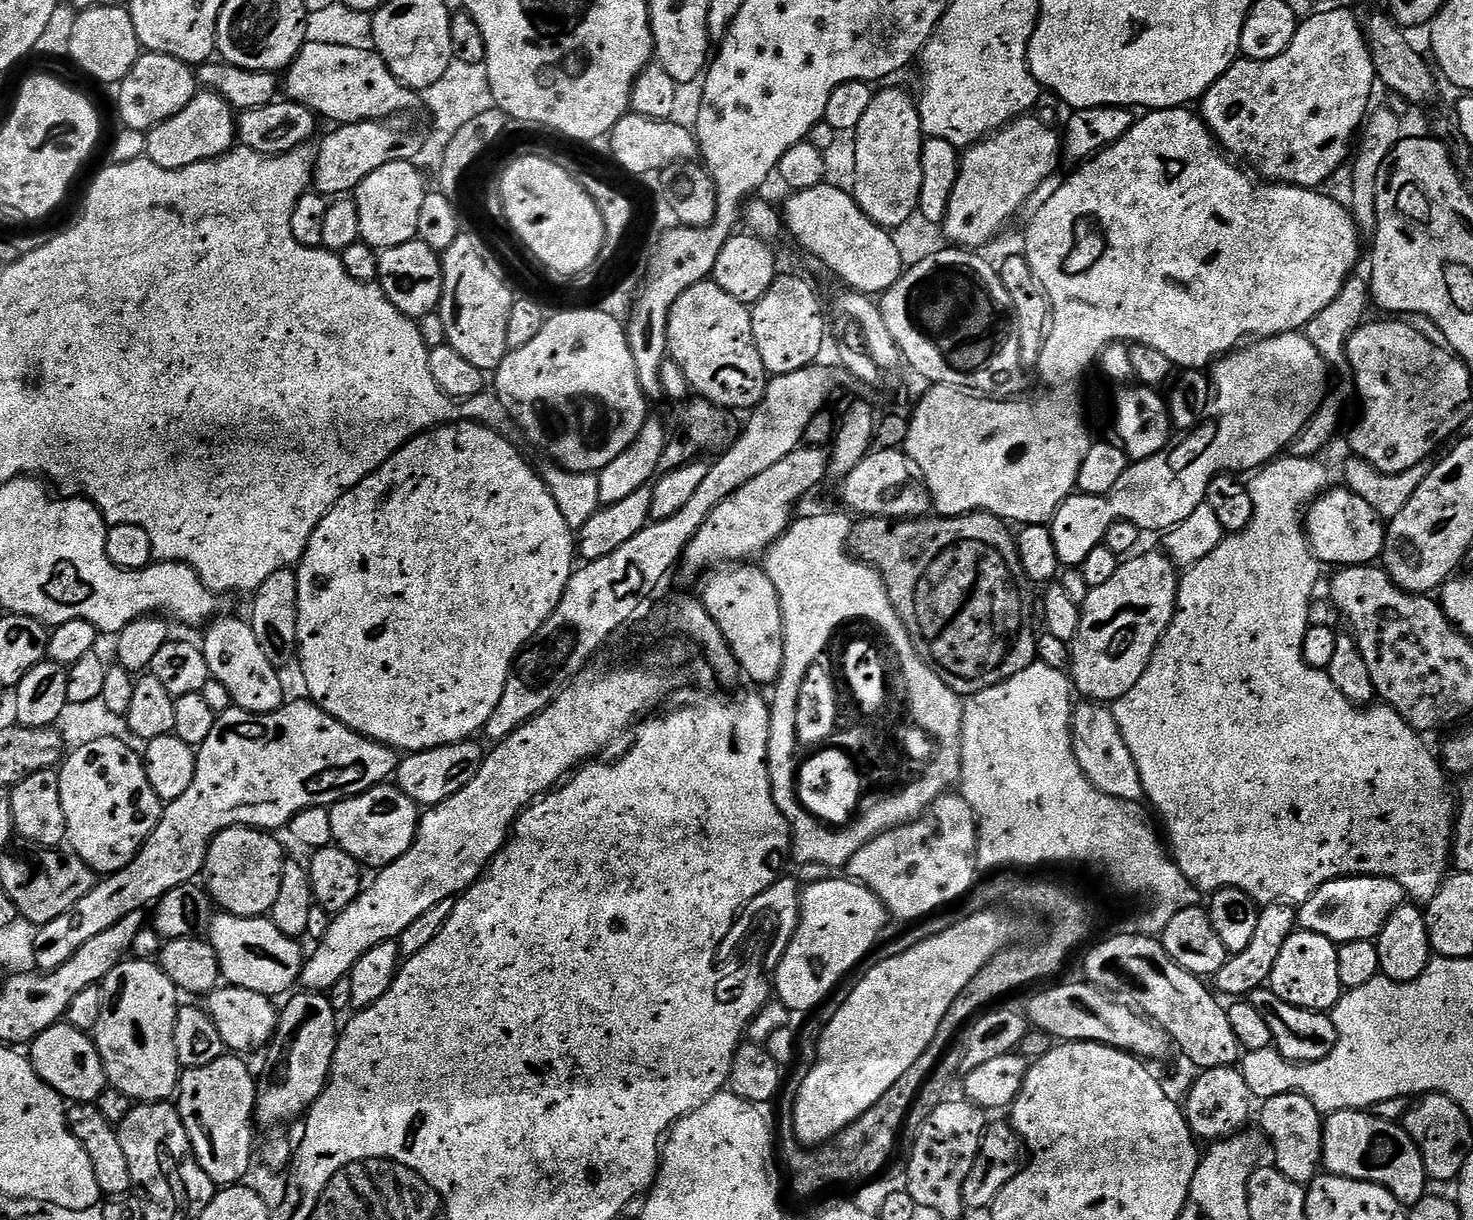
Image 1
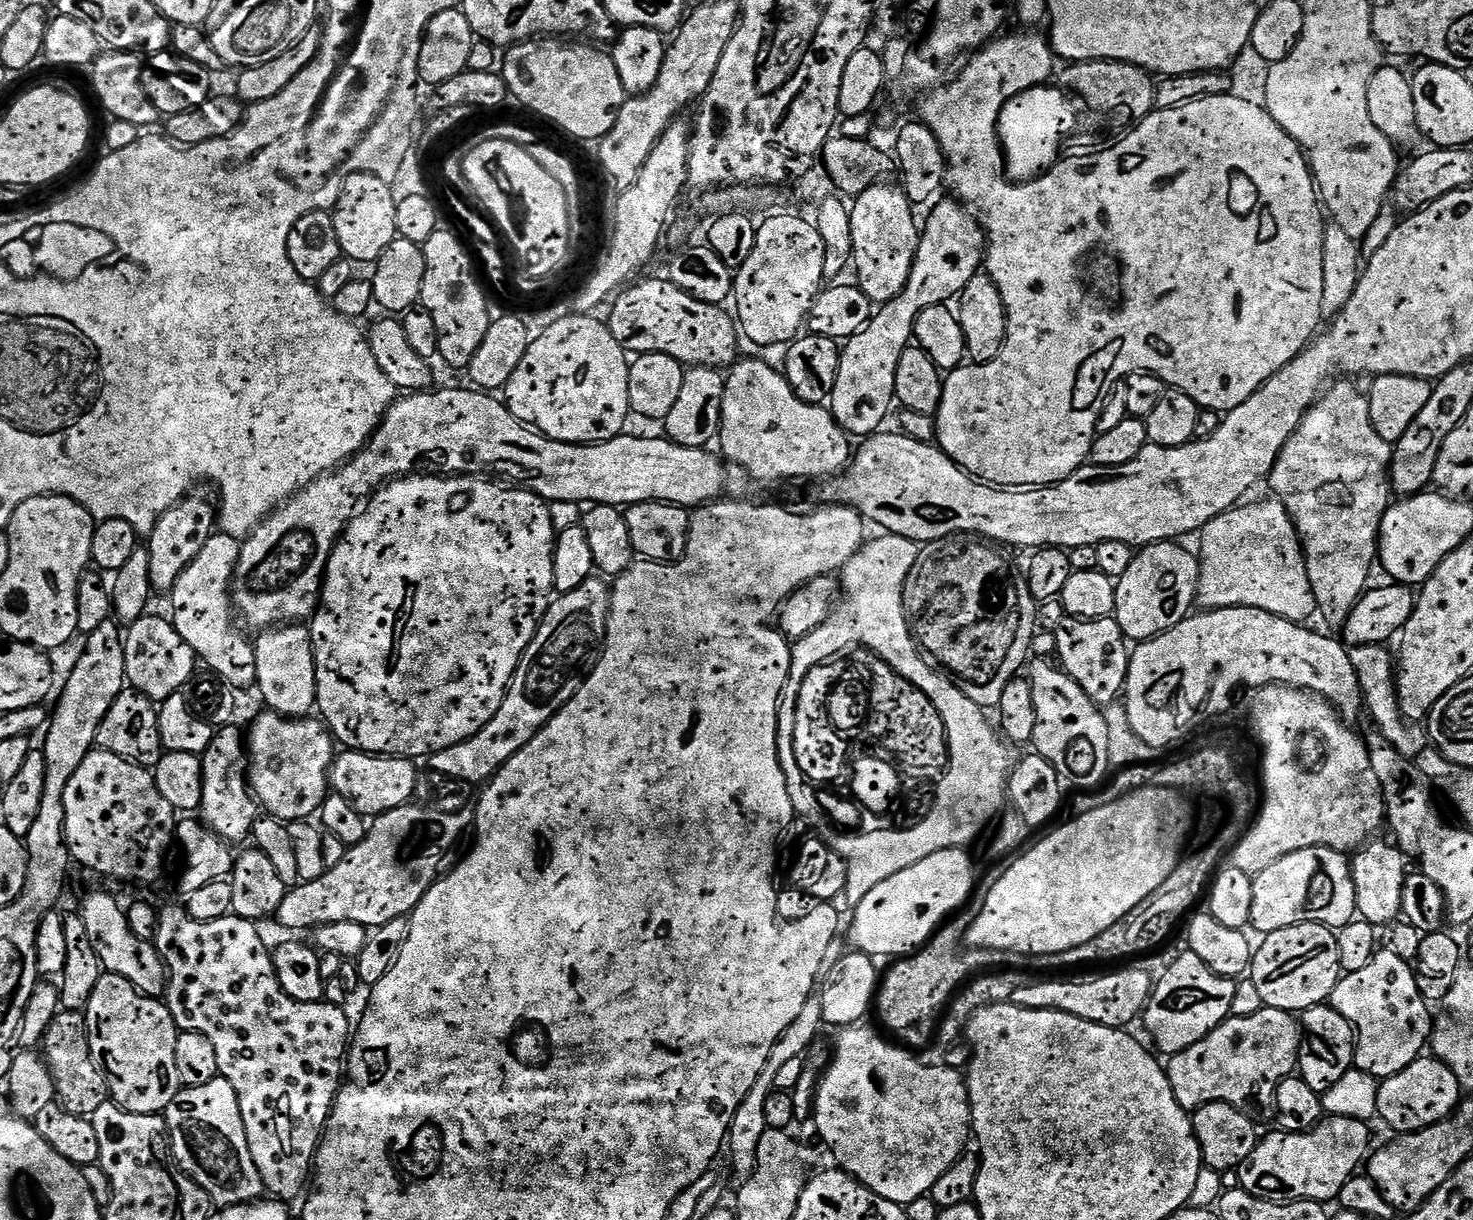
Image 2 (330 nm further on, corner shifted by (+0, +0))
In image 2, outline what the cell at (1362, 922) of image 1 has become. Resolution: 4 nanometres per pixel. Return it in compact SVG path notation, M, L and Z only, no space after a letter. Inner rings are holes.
M1307 848L1294 850L1276 862L1270 862L1266 870L1252 876L1254 900L1250 911L1250 928L1253 933L1267 934L1274 930L1286 930L1286 926L1295 924L1321 924L1333 930L1339 930L1357 919L1356 886L1352 877L1352 866L1345 853L1333 848Z

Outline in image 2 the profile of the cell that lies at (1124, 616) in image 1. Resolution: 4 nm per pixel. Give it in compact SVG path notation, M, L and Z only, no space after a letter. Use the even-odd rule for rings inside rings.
M1165 542L1162 544L1149 544L1141 547L1139 551L1133 555L1132 561L1130 562L1130 570L1126 570L1126 574L1122 574L1122 578L1116 581L1116 610L1115 617L1118 622L1118 626L1122 626L1125 637L1132 642L1143 642L1145 640L1152 640L1158 634L1162 634L1166 630L1170 630L1174 626L1178 626L1178 622L1182 622L1190 615L1193 611L1194 605L1196 604L1196 591L1198 590L1198 582L1200 581L1200 562L1195 551L1187 552L1183 548L1183 543L1180 542Z

